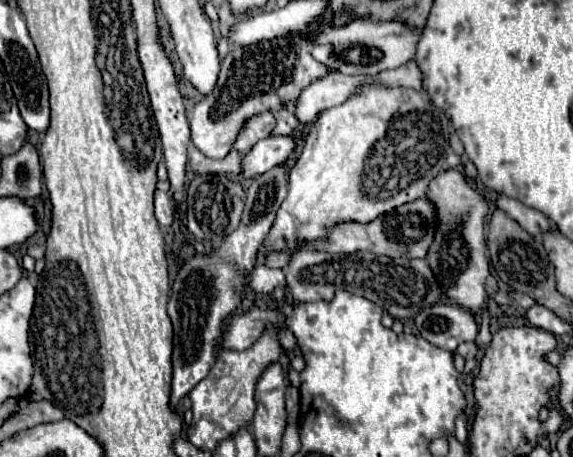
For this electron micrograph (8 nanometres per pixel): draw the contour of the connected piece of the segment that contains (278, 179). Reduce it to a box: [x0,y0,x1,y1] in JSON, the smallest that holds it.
[168,165,288,409]

